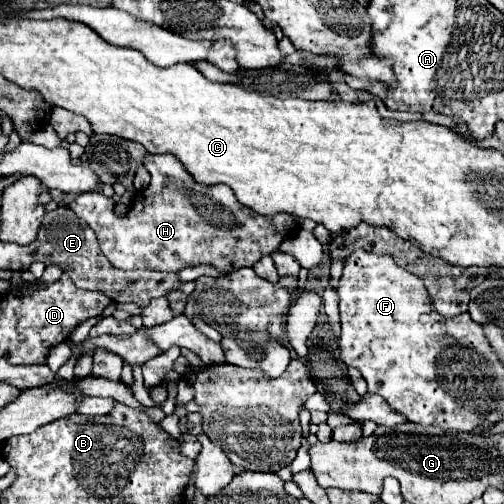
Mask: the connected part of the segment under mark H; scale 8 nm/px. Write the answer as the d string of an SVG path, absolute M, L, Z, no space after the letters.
M147 154L145 156L145 168L151 174L151 184L143 190L137 192L133 198L133 206L127 212L127 216L119 218L113 212L113 200L107 198L101 192L83 192L79 194L69 206L71 210L87 220L91 228L95 230L99 238L99 246L103 254L115 264L115 268L121 270L135 270L135 268L147 268L147 270L159 270L159 272L179 272L187 266L197 266L197 264L209 264L215 266L223 274L231 274L237 268L253 266L257 260L261 260L265 254L271 254L273 250L279 248L281 240L285 234L291 234L295 230L295 222L287 214L277 214L273 218L253 214L251 208L243 206L237 202L233 190L225 184L199 184L195 182L179 162L173 160L169 154Z

